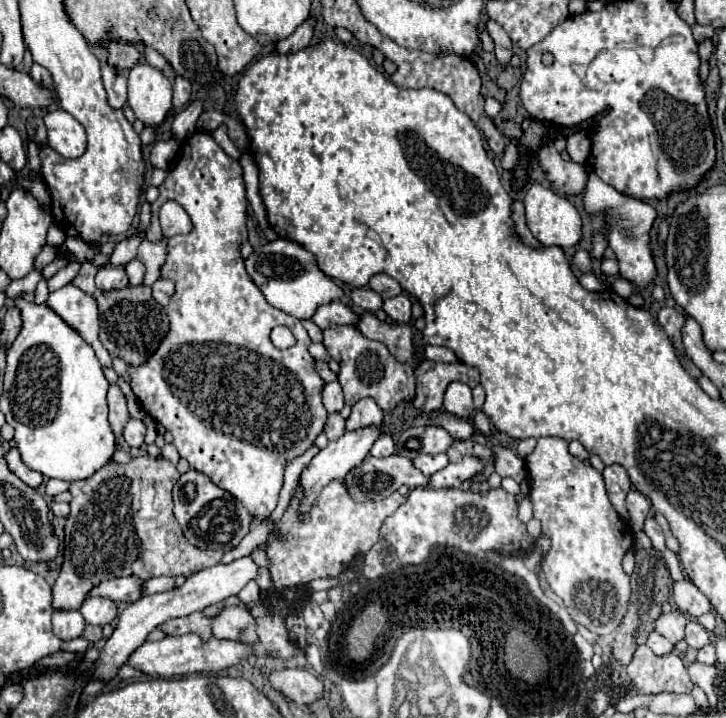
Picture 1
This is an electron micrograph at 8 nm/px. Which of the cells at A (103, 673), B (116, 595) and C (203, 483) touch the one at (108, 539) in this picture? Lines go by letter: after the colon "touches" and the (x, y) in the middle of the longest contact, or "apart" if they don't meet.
A: touches (203, 569)
B: touches (113, 578)
C: touches (180, 526)

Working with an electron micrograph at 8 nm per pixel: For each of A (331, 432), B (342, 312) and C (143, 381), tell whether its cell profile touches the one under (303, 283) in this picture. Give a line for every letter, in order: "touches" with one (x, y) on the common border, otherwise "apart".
A: apart
B: touches (321, 305)
C: touches (265, 296)

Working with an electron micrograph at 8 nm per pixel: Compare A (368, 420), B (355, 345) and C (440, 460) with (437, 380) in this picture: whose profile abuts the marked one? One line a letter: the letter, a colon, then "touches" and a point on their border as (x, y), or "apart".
A: apart
B: touches (415, 383)
C: apart

